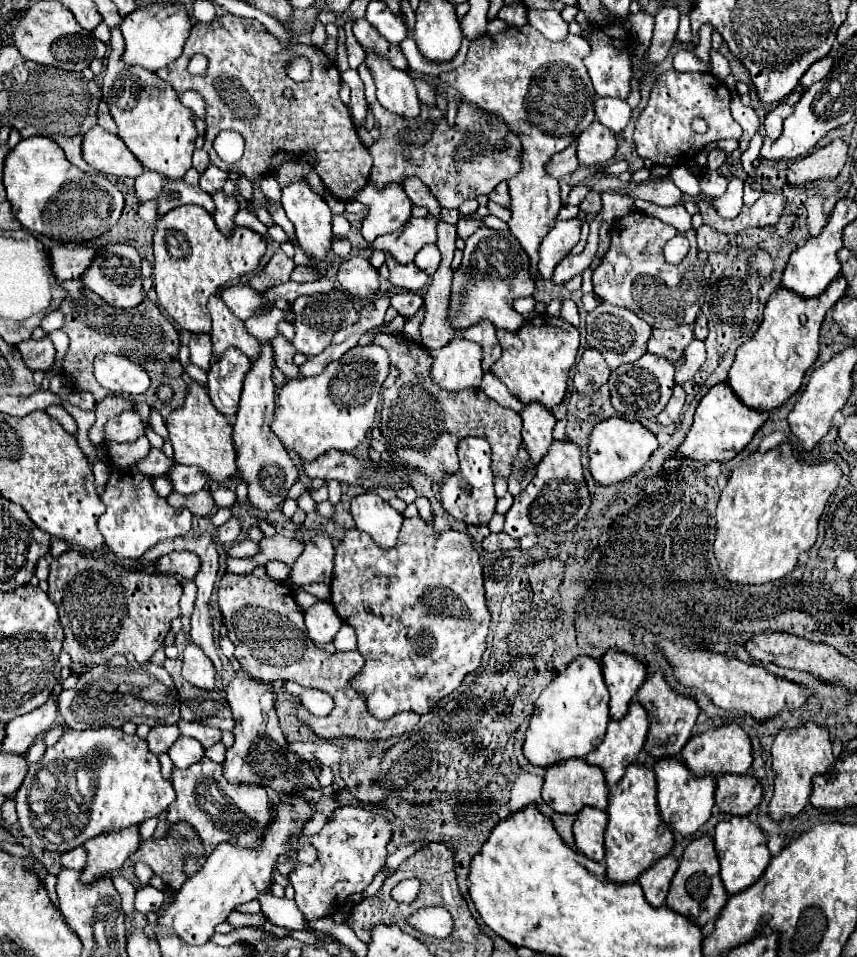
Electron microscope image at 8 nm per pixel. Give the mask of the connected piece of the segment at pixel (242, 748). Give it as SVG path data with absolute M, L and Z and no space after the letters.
M237 673L227 685L227 703L233 711L235 743L227 747L223 775L229 783L249 783L271 787L277 793L289 795L289 791L305 791L311 785L313 773L301 771L301 755L287 755L287 741L281 733L275 715L275 693L271 685L259 685L255 679L247 679L245 673Z

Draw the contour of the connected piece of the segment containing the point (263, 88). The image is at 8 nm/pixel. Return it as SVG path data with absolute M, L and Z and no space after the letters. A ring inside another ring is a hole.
M225 13L225 15L219 15L213 23L195 23L195 25L191 27L191 35L189 35L189 39L185 41L183 55L181 55L179 59L175 59L173 63L169 63L165 69L157 71L157 75L159 75L163 81L171 83L171 87L175 89L175 93L177 93L177 95L181 95L181 93L185 93L185 91L197 91L197 93L205 99L205 103L207 103L207 111L205 111L207 131L205 131L205 145L203 145L203 149L209 153L211 163L213 163L215 167L225 165L225 163L217 157L217 153L215 153L215 149L213 149L213 141L215 141L217 133L219 133L219 131L223 131L223 129L233 129L233 131L237 131L237 133L241 133L241 135L245 137L245 153L243 153L243 157L241 157L235 165L225 165L225 167L221 167L221 169L225 169L225 171L229 171L229 173L231 173L231 171L233 171L233 173L243 173L243 175L245 175L245 177L253 183L253 201L251 201L251 203L253 203L255 207L259 207L259 209L267 209L267 205L269 205L269 199L267 199L267 197L263 195L263 191L259 189L259 179L261 179L263 175L271 175L271 173L279 171L279 169L281 169L281 165L291 163L291 161L297 161L299 157L301 157L301 159L311 159L311 161L313 161L313 169L317 171L317 175L321 177L321 181L325 183L325 187L329 187L329 193L331 193L333 197L341 199L341 201L351 201L351 199L355 199L357 191L359 191L361 187L365 187L365 185L367 185L367 181L369 181L369 173L363 173L363 171L347 171L347 157L349 157L349 159L353 159L355 163L359 163L359 167L363 167L363 145L361 145L361 141L359 141L359 137L357 137L355 125L353 125L351 121L347 121L347 107L345 107L345 103L343 103L343 101L341 101L341 97L339 97L341 75L339 75L339 71L337 71L337 65L335 65L335 61L331 61L331 59L329 59L329 57L327 57L321 49L317 49L317 47L313 47L313 45L303 45L303 43L283 47L283 45L279 43L279 39L277 39L273 33L269 33L269 31L265 29L265 25L263 25L263 23L259 23L257 19L241 19L241 17L235 17L235 15L231 15L231 13ZM195 53L203 53L203 55L207 55L207 57L209 57L209 69L207 69L207 73L205 73L205 75L199 75L199 77L191 77L191 75L187 73L187 63L189 63L189 59L191 59ZM293 55L305 55L305 57L311 61L313 71L311 71L311 79L309 79L309 81L295 83L295 81L291 81L291 79L285 75L285 61L287 61L287 59L291 59ZM283 87L291 87L291 89L295 91L295 99L293 99L293 101L287 101L287 99L283 97Z

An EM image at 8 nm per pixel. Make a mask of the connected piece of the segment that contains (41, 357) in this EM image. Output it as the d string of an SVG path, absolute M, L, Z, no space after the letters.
M45 337L45 339L27 339L23 343L17 345L25 365L31 369L31 371L47 371L53 361L55 361L55 347L53 343Z

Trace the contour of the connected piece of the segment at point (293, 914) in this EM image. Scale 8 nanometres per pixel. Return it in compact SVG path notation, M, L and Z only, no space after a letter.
M265 891L265 895L261 895L261 899L257 899L261 903L261 911L267 915L267 919L277 925L277 927L285 927L285 929L299 929L299 931L311 931L311 927L307 925L305 917L301 915L301 911L297 909L295 903L291 903L289 899L279 899L275 897L271 891Z

